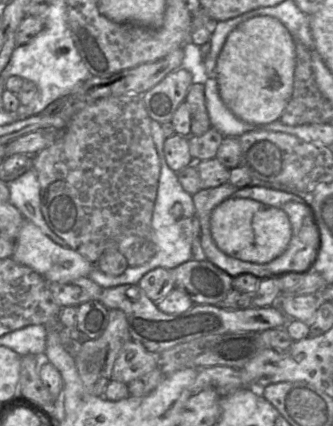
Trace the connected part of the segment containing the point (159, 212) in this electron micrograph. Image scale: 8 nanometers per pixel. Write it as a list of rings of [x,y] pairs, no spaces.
[[[152,120],[150,123],[151,135],[157,155],[160,161],[160,177],[158,181],[157,196],[152,215],[152,240],[155,246],[154,256],[145,264],[138,267],[130,267],[119,276],[110,276],[98,269],[94,265],[88,278],[100,285],[103,289],[120,285],[138,284],[140,279],[149,271],[156,268],[175,269],[179,265],[192,260],[193,219],[195,217],[195,207],[192,195],[187,193],[180,185],[176,172],[172,171],[166,163],[163,153],[165,137],[161,129],[161,124]]]

